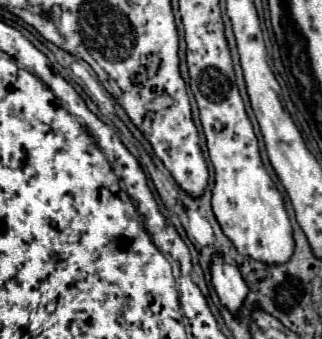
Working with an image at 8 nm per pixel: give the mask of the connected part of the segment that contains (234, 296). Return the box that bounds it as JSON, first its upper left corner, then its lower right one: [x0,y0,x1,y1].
[211,253,247,313]

